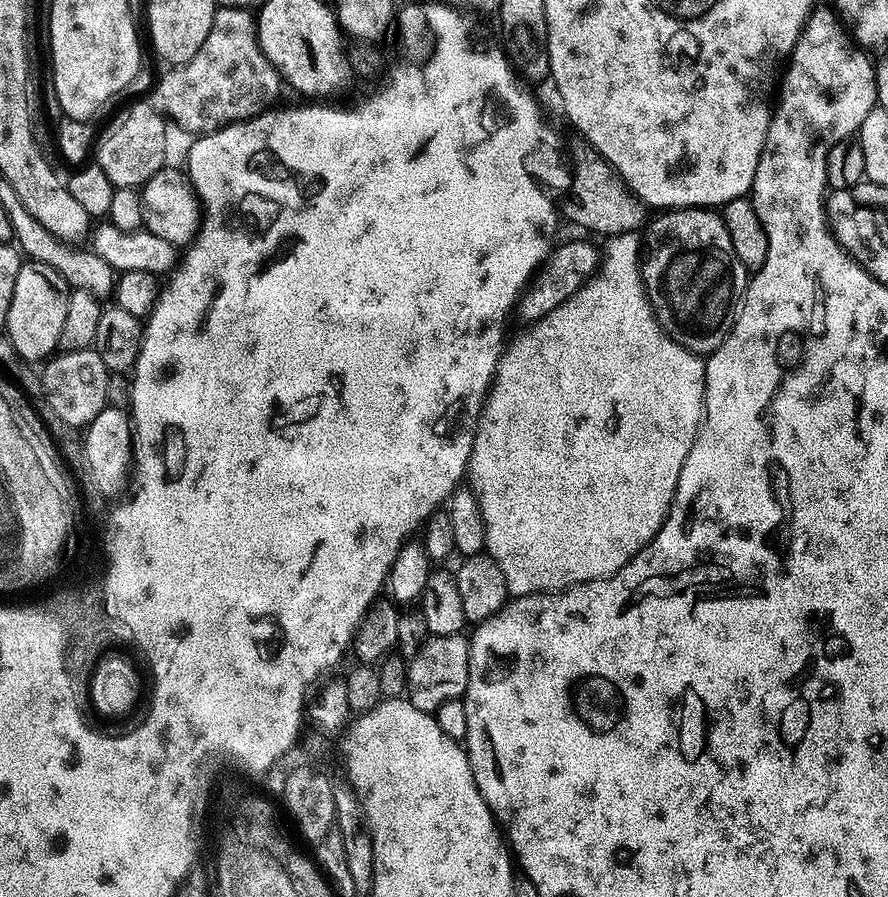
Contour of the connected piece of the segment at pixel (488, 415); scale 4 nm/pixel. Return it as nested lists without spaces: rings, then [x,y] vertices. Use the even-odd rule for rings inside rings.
[[[627,232],[617,236],[607,237],[606,246],[602,248],[602,261],[599,269],[587,283],[575,292],[570,299],[562,302],[550,314],[546,314],[542,319],[535,321],[531,325],[529,332],[524,332],[516,341],[507,345],[503,359],[499,367],[496,368],[496,378],[492,382],[492,388],[488,392],[488,398],[484,401],[484,409],[480,411],[480,421],[476,427],[476,437],[474,446],[470,454],[467,475],[472,476],[470,487],[473,494],[478,498],[478,506],[482,510],[482,518],[486,526],[486,552],[494,562],[498,562],[498,570],[506,577],[509,597],[529,596],[539,592],[563,592],[566,588],[572,588],[575,584],[585,584],[591,580],[601,580],[607,576],[613,576],[622,566],[626,566],[635,558],[649,542],[658,534],[658,530],[663,526],[664,519],[668,517],[668,511],[672,505],[672,499],[678,486],[678,478],[682,474],[682,466],[690,454],[690,446],[694,446],[694,438],[700,432],[700,425],[704,419],[704,365],[705,361],[697,353],[685,348],[677,340],[672,339],[656,318],[656,311],[652,309],[652,303],[648,301],[648,291],[644,289],[644,273],[642,271],[642,236],[640,232]]]

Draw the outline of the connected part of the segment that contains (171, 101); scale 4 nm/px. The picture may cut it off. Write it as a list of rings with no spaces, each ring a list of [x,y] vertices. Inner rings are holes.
[[[217,7],[214,26],[210,26],[210,35],[198,54],[188,64],[177,64],[167,71],[155,81],[155,103],[175,127],[177,124],[191,134],[213,132],[235,120],[257,116],[277,103],[276,95],[282,89],[280,73],[260,49],[256,21],[247,8]]]

